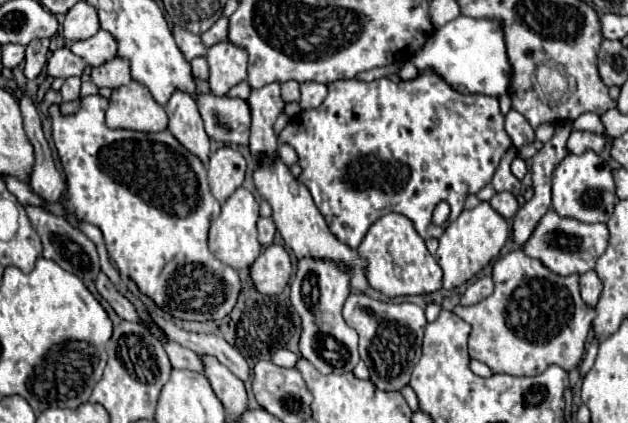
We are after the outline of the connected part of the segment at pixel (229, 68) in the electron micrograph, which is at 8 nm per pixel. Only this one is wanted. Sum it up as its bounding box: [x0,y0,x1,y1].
[207,41,247,95]

